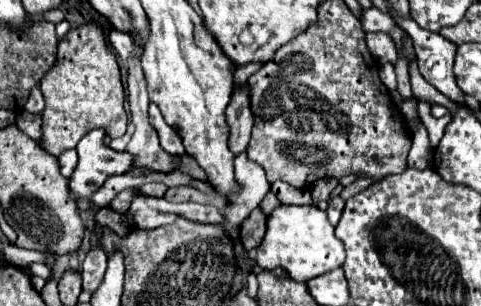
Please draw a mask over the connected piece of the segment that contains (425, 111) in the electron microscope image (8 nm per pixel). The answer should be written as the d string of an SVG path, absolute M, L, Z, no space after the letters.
M418 100L417 112L422 123L427 129L429 140L433 148L438 146L445 132L445 127L452 121L452 115L447 114L441 118L435 118L430 113L431 106L424 100Z

